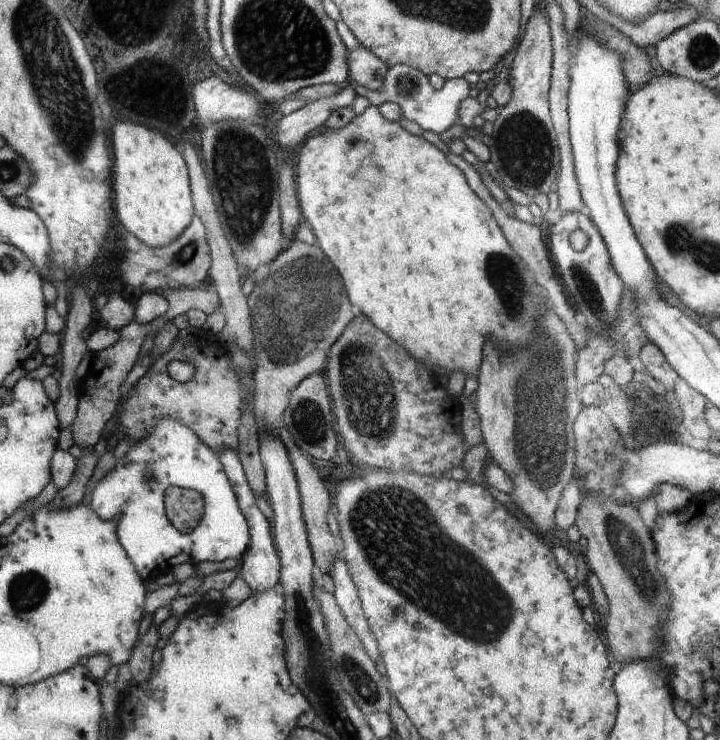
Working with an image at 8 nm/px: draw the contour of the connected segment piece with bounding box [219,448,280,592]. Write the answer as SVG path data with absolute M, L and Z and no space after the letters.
M224 448L220 452L220 462L222 463L224 472L226 473L228 482L232 486L232 492L236 494L236 500L238 501L238 508L242 511L246 522L248 523L250 533L250 544L247 551L242 555L239 565L239 575L246 581L246 584L250 586L252 592L266 592L280 583L280 561L275 549L275 543L273 542L273 533L270 523L266 520L266 517L260 512L258 506L256 506L256 500L254 493L248 486L242 463L239 456L230 450L230 448Z

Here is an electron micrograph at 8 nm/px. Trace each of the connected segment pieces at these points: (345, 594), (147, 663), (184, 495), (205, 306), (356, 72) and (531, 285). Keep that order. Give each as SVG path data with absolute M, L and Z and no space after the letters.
M339 555L338 558L334 560L334 564L332 564L332 568L330 568L328 574L334 582L335 591L333 595L344 618L346 618L346 622L350 624L352 630L354 630L358 638L360 638L360 642L362 642L366 654L374 659L378 667L381 668L381 656L380 652L378 652L376 637L370 630L370 624L361 605L358 588L356 588L354 582L352 582L350 572L348 572L348 566L346 566L342 555Z
M150 625L144 636L140 638L140 642L137 642L131 651L128 664L134 683L136 680L146 680L152 670L152 656L157 649L156 644L160 637L158 631L159 626Z
M170 487L164 494L166 516L174 528L182 534L190 534L204 514L204 500L201 493L190 488Z
M206 285L178 290L166 289L160 291L168 298L169 308L178 314L186 314L188 310L196 308L204 314L212 314L220 308L218 294Z
M360 46L354 50L348 50L346 62L348 63L350 76L368 90L380 90L385 83L387 67L370 50Z
M370 105L360 116L355 116L348 126L333 129L324 134L319 132L314 138L306 139L298 152L296 170L298 170L296 192L302 219L308 221L318 240L318 246L342 274L350 302L357 313L364 314L378 330L384 332L388 338L392 338L398 346L402 346L414 360L428 366L444 368L450 373L460 370L465 376L476 378L481 365L484 344L488 342L488 338L492 338L494 346L502 352L514 350L514 346L526 344L528 340L532 340L538 328L536 322L540 314L546 310L547 300L543 295L543 289L534 280L533 274L528 270L522 258L508 244L490 209L478 198L477 194L474 194L473 190L470 190L460 169L448 162L446 155L424 137L414 136L400 123L390 122L380 114L378 105Z

